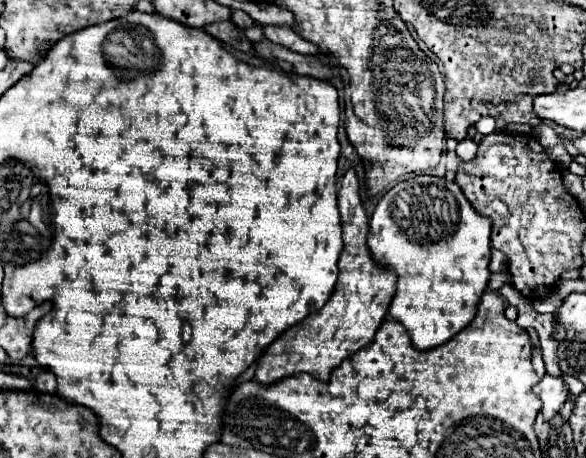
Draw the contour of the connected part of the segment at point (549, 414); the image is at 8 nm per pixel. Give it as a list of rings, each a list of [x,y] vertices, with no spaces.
[[[543,376],[543,380],[539,384],[535,384],[533,392],[543,402],[543,410],[541,412],[543,412],[545,420],[551,420],[561,410],[561,406],[565,404],[567,394],[569,394],[569,388],[567,388],[567,384],[561,378]]]

